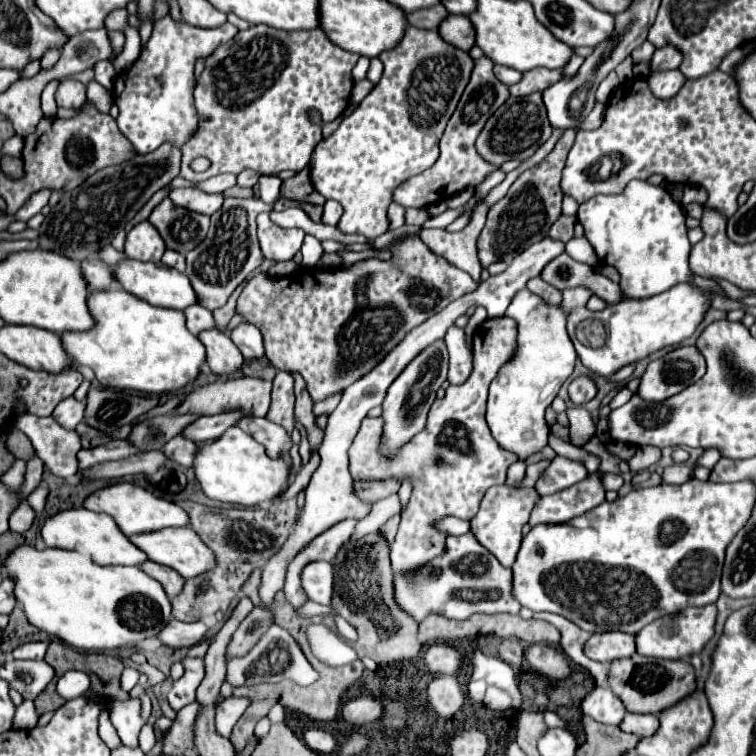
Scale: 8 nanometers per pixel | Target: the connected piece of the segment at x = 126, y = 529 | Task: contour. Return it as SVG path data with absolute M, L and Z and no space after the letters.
M117 482L117 484L95 490L93 494L89 494L85 498L83 508L93 510L93 512L109 514L125 536L151 532L151 530L161 530L161 528L171 528L171 526L175 526L175 528L177 526L189 526L187 512L183 508L179 508L177 504L173 504L169 500L157 498L155 494L151 494L149 490L145 490L145 488L141 488L133 482Z

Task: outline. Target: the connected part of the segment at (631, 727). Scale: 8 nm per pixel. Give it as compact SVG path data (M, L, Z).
M627 712L625 718L619 724L621 730L637 734L637 736L647 736L657 730L657 718L651 714L631 714Z

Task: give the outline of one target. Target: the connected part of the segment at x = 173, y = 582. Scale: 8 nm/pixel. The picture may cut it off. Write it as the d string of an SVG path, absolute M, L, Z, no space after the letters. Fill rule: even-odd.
M151 560L141 562L141 566L139 566L139 568L141 568L145 574L149 574L151 578L159 580L159 582L161 582L161 586L163 586L163 590L167 592L167 596L169 596L169 598L173 598L175 594L179 594L179 590L183 588L185 578L183 578L183 576L179 576L173 568L161 566L161 564L151 562Z

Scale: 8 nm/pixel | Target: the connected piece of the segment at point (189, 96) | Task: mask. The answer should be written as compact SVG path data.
M165 16L153 24L153 34L141 50L141 56L129 70L115 78L113 92L115 104L119 106L119 130L131 142L135 154L149 154L167 140L175 142L175 146L183 146L183 142L191 138L199 124L193 104L195 60L199 56L205 58L215 48L229 42L235 34L237 28L229 22L219 28L195 28L177 24L171 16Z

